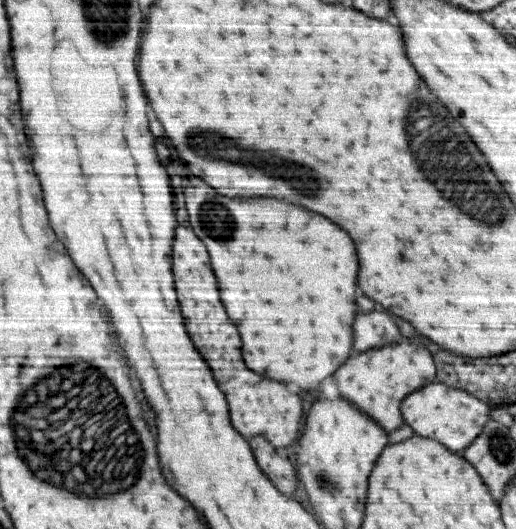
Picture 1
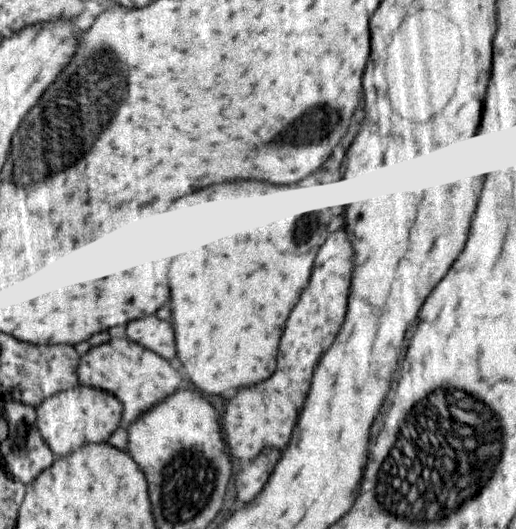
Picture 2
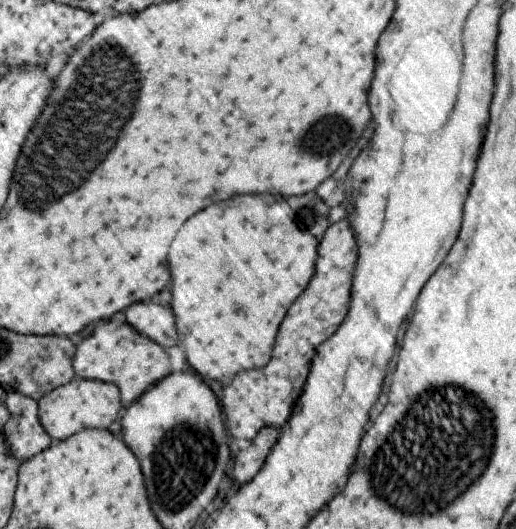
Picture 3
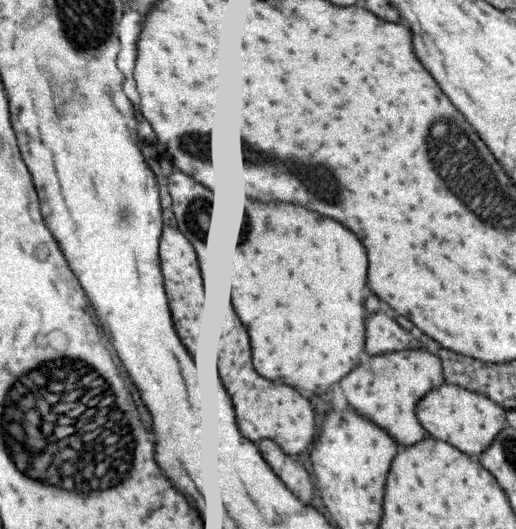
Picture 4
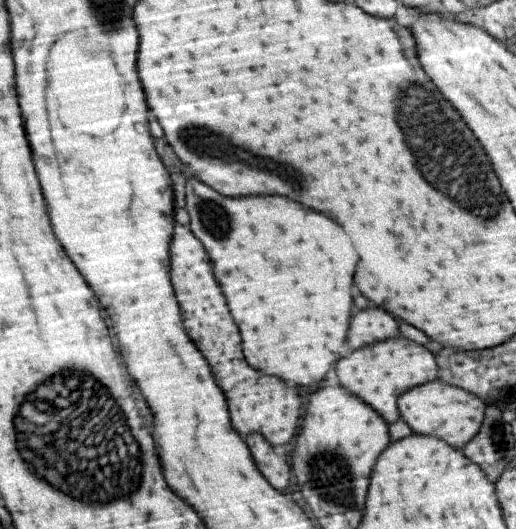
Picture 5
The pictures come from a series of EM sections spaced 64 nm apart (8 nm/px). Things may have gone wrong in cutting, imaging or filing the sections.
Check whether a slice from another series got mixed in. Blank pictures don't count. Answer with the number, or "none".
none

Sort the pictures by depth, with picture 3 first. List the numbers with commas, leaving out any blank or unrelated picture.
3, 2, 5, 1, 4

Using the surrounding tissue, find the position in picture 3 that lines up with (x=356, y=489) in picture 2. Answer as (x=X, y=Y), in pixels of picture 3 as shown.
(x=350, y=470)

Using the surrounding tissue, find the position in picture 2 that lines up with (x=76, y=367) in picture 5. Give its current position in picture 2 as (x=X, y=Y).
(x=442, y=377)

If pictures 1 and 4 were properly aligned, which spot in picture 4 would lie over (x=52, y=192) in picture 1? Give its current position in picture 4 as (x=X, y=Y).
(x=45, y=192)

